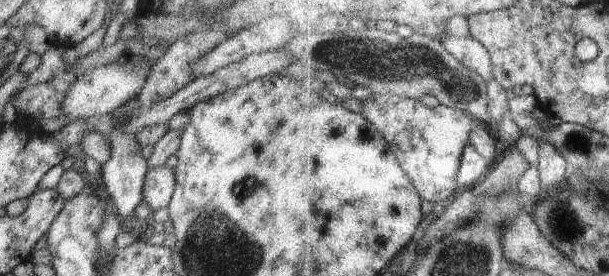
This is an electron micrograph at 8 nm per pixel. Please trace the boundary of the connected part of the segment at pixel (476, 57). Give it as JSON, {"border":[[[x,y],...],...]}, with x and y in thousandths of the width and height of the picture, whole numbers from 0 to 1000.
{"border":[[[734,123],[727,152],[737,188],[744,192],[773,254],[787,264],[800,297],[811,283],[811,225],[803,178],[777,127],[747,130]]]}

